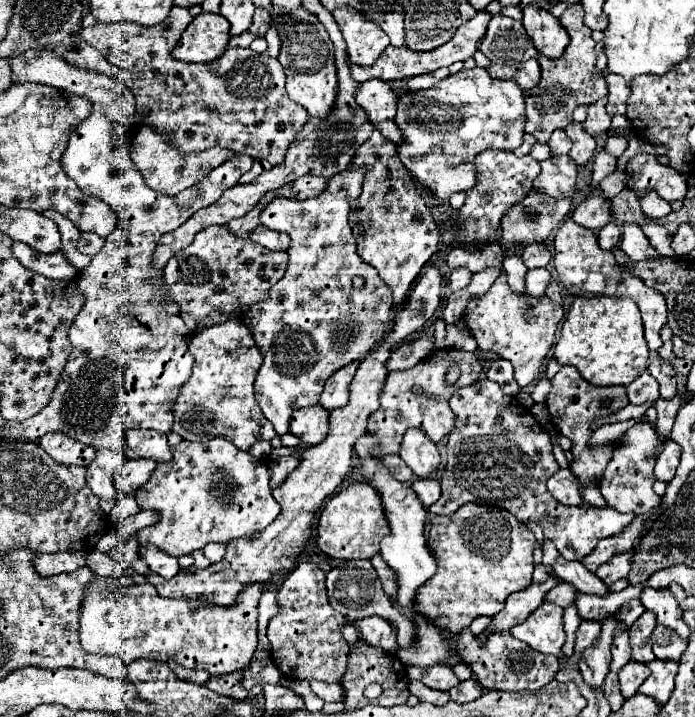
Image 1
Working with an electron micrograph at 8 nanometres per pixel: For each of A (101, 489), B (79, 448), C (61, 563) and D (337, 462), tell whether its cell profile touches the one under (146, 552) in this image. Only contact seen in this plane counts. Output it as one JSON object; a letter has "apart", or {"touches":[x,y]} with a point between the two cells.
{"A":"apart","B":"apart","C":"apart","D":{"touches":[163,577]}}

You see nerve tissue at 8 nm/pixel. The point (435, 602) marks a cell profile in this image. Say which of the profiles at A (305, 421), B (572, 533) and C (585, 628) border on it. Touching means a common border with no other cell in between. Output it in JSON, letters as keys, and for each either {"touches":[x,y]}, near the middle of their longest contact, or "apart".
{"A":"apart","B":{"touches":[482,505]},"C":"apart"}

